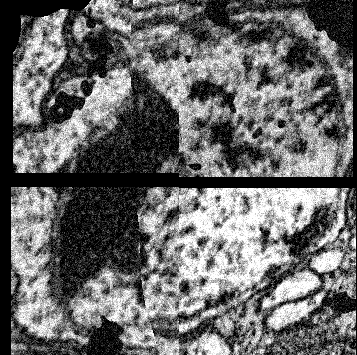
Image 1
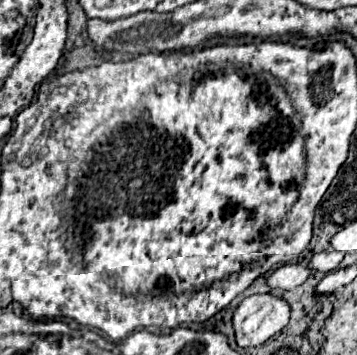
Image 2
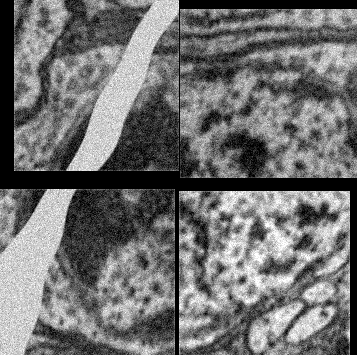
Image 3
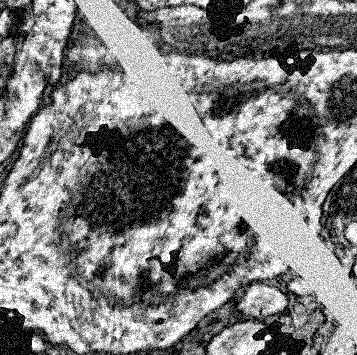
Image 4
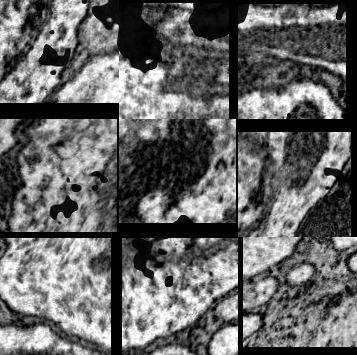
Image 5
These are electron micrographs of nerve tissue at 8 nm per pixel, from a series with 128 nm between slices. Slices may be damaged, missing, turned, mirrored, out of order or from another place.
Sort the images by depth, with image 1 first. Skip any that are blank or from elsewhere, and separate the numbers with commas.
1, 3, 2, 4, 5

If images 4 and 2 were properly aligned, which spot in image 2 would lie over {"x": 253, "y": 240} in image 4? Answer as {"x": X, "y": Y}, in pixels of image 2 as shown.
{"x": 255, "y": 227}

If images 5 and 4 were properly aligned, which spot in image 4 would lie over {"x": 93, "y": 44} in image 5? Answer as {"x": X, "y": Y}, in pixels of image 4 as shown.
{"x": 85, "y": 69}

